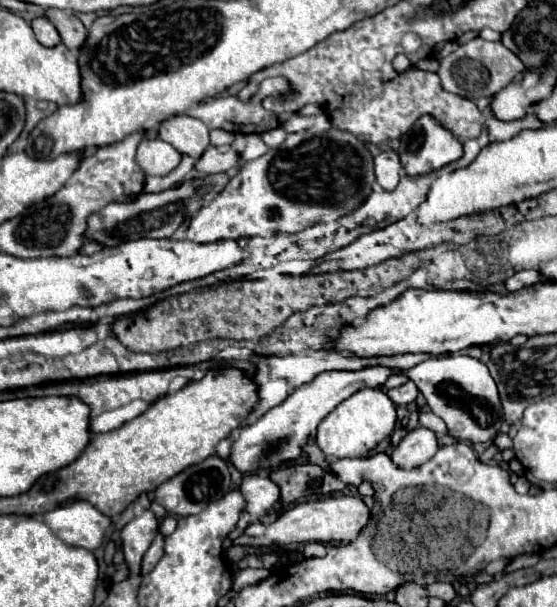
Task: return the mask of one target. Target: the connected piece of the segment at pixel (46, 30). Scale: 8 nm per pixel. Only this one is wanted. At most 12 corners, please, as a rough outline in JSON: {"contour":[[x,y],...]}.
{"contour":[[36,17],[32,29],[44,47],[60,43],[56,27],[46,17]]}

